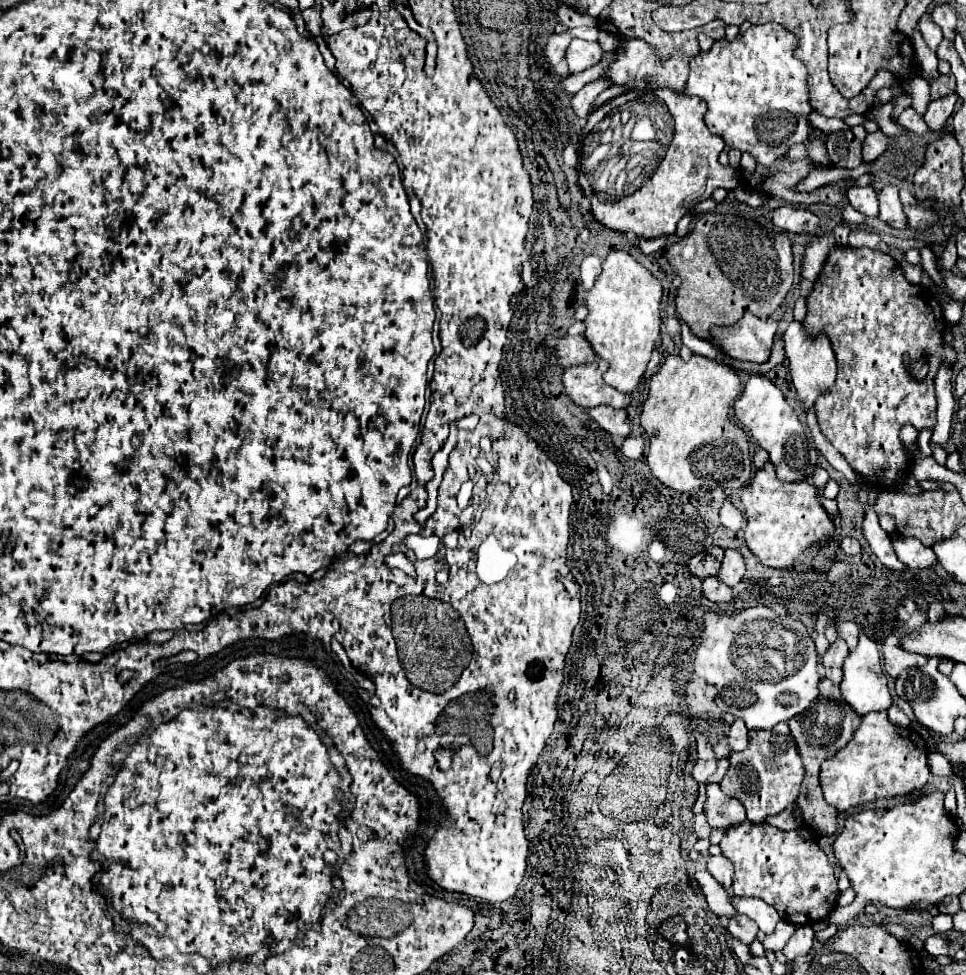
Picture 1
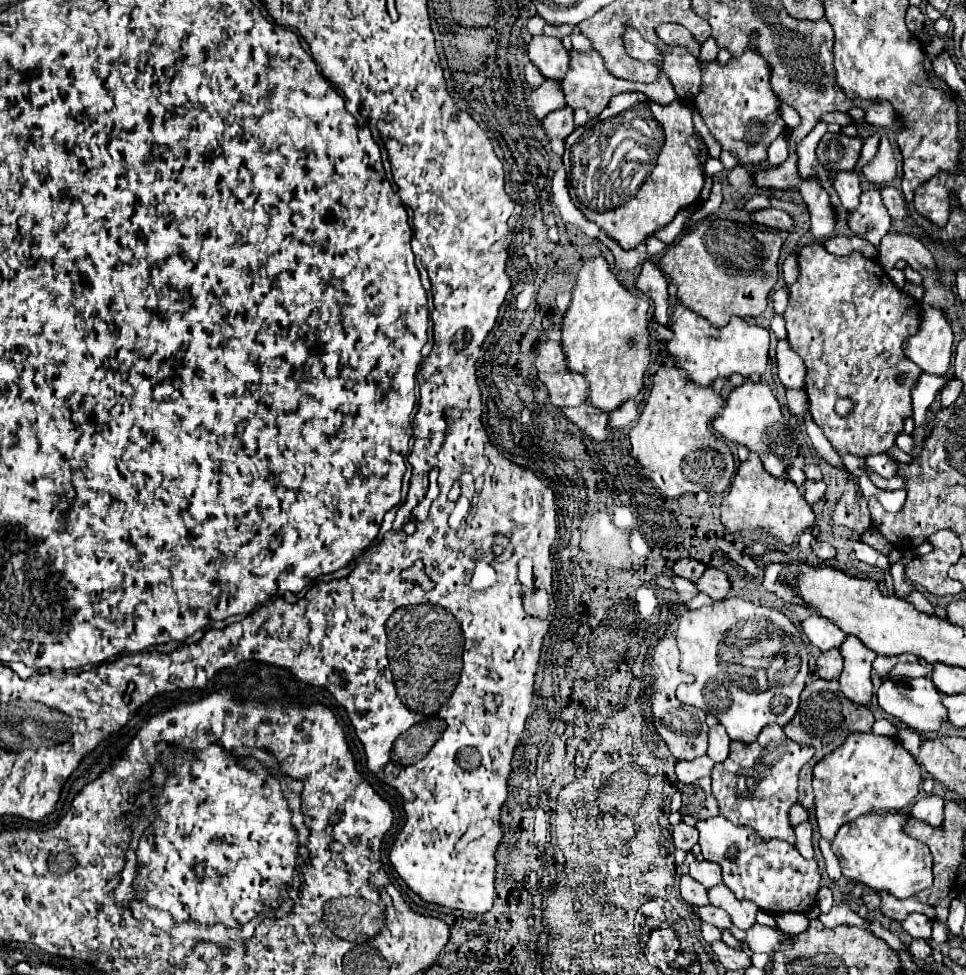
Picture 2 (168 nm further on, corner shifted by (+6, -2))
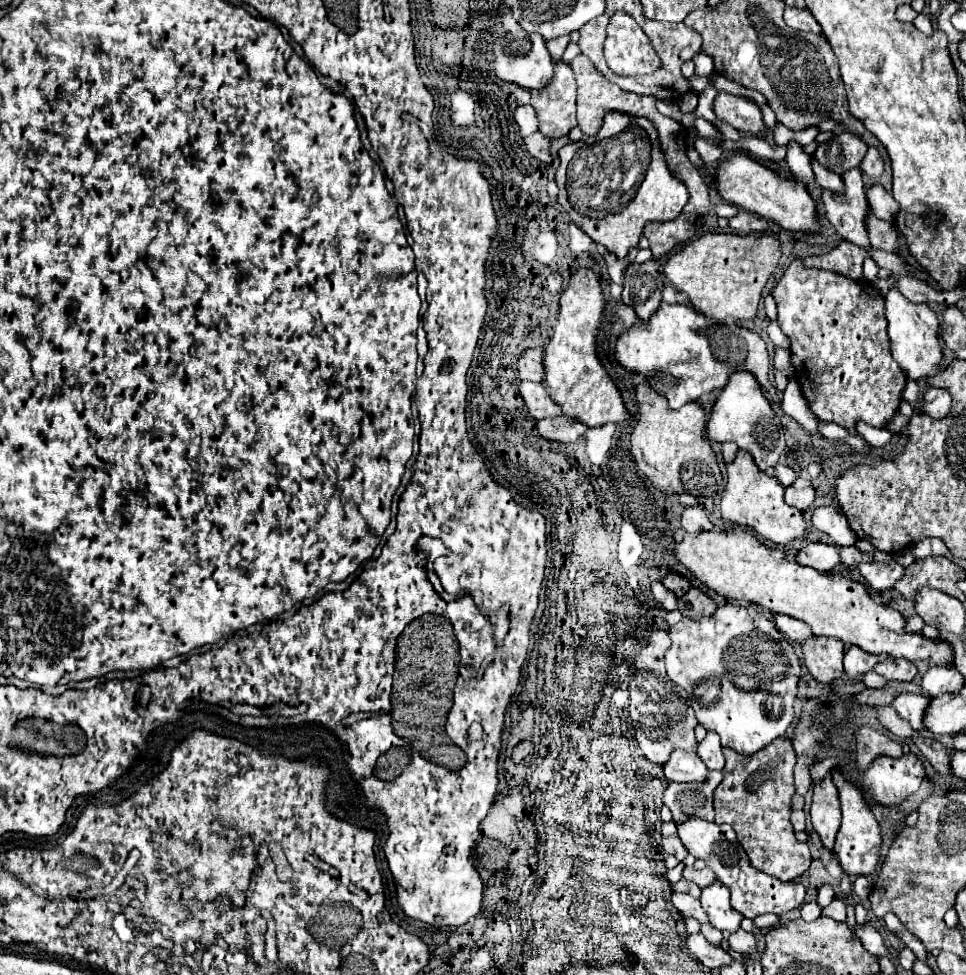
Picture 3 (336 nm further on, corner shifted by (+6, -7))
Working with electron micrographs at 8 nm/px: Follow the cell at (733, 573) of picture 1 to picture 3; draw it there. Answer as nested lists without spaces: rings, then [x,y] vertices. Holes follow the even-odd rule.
[[[692,587],[684,597],[678,599],[678,611],[690,619],[702,619],[706,615],[712,615],[716,611],[716,605],[706,593]]]

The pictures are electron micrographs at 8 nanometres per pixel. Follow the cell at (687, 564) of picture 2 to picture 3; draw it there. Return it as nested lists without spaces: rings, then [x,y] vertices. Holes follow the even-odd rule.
[[[668,573],[664,579],[662,579],[662,585],[666,589],[670,589],[676,597],[682,597],[688,589],[690,589],[690,581],[678,573]]]

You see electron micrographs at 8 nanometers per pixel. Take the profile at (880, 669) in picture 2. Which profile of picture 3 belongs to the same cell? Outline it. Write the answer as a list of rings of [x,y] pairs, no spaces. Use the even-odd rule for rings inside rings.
[[[886,659],[874,671],[888,681],[912,681],[918,673],[916,665],[908,659]]]

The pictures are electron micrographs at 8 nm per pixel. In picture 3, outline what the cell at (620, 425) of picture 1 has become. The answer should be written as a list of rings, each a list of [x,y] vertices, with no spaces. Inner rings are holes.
[[[552,417],[552,419],[542,419],[536,421],[538,435],[544,437],[546,441],[558,441],[558,443],[574,443],[582,437],[582,433],[588,429],[586,425],[580,425],[578,421],[572,421],[570,417]]]

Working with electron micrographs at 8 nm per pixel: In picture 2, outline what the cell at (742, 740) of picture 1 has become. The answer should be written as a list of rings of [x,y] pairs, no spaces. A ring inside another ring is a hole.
[[[718,724],[714,728],[710,728],[710,734],[708,734],[708,756],[714,760],[714,762],[722,762],[728,758],[728,748],[730,744],[730,738],[726,734],[726,730]]]

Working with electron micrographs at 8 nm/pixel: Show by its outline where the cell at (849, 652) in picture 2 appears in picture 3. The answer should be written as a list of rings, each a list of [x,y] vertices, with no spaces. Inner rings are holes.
[[[850,647],[844,655],[844,671],[850,675],[850,677],[860,677],[864,675],[868,669],[872,669],[876,663],[884,661],[886,655],[872,655],[872,653],[866,653],[862,649],[856,649],[856,647]]]

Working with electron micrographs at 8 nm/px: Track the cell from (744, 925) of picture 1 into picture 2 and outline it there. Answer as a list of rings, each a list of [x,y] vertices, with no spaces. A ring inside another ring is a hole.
[[[702,906],[696,910],[696,914],[700,916],[702,922],[708,922],[720,930],[730,930],[732,928],[732,920],[728,916],[728,912],[724,912],[722,908],[716,906]]]

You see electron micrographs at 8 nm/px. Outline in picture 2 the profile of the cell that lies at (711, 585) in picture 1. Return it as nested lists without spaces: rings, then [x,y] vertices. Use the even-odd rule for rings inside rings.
[[[672,578],[672,582],[674,582],[674,588],[676,588],[676,592],[680,594],[680,600],[682,602],[690,602],[696,594],[698,594],[698,588],[696,588],[696,584],[694,582],[690,582],[690,580],[686,580],[686,578]]]

